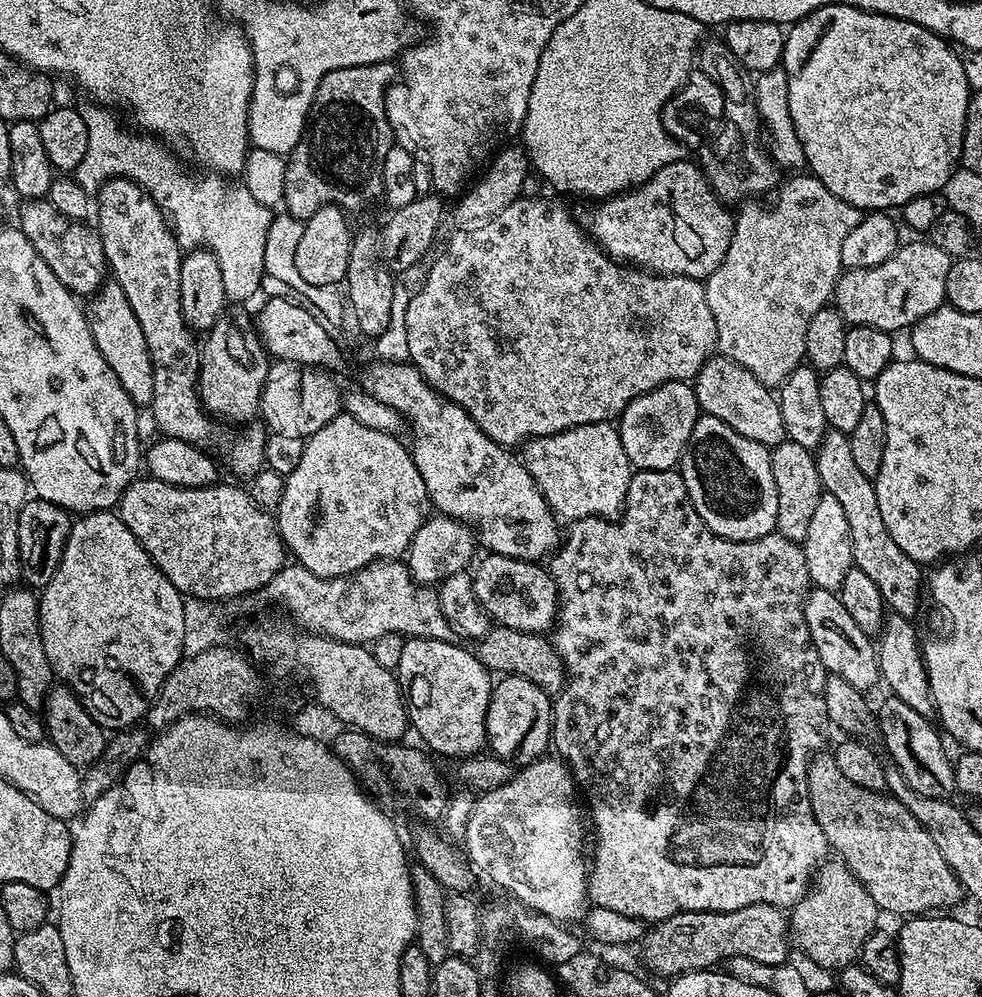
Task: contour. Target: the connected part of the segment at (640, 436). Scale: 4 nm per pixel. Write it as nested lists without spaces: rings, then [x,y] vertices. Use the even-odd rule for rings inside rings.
[[[667,380],[654,390],[642,394],[629,402],[618,417],[618,427],[622,438],[622,450],[636,470],[673,470],[679,465],[686,442],[694,430],[696,420],[702,415],[695,387],[682,380]]]

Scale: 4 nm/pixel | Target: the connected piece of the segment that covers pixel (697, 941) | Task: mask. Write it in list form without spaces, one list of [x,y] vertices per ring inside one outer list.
[[[751,904],[729,912],[679,912],[653,923],[639,948],[645,966],[667,978],[712,970],[719,960],[731,962],[738,956],[763,964],[782,964],[789,959],[790,920],[775,904]]]

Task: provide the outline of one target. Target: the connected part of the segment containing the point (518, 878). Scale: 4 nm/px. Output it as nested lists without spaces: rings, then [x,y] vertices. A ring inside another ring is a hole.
[[[541,758],[533,760],[530,764],[525,764],[515,773],[512,780],[506,782],[505,785],[498,786],[497,789],[485,791],[483,795],[475,801],[474,822],[468,824],[462,835],[464,841],[463,847],[466,849],[467,855],[485,856],[488,859],[488,868],[492,871],[492,880],[500,888],[505,888],[505,893],[511,894],[515,899],[524,903],[528,908],[532,908],[535,912],[540,912],[548,917],[549,920],[557,922],[572,922],[568,920],[579,921],[585,915],[586,909],[589,907],[588,899],[588,870],[589,865],[586,863],[586,844],[584,848],[584,824],[580,821],[580,808],[576,805],[576,796],[578,797],[578,789],[575,780],[572,778],[571,772],[568,771],[568,765],[559,758]]]

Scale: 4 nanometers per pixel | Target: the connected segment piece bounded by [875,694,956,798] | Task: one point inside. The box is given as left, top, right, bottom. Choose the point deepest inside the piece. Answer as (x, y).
(914, 748)

